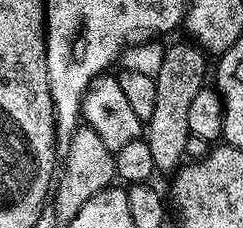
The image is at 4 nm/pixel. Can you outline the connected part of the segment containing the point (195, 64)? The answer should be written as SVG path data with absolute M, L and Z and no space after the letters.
M192 41L177 42L165 50L162 68L156 76L155 112L151 112L147 123L147 141L151 148L153 165L158 171L176 171L182 165L181 157L191 143L187 111L191 109L191 100L206 85L205 61L206 55Z

